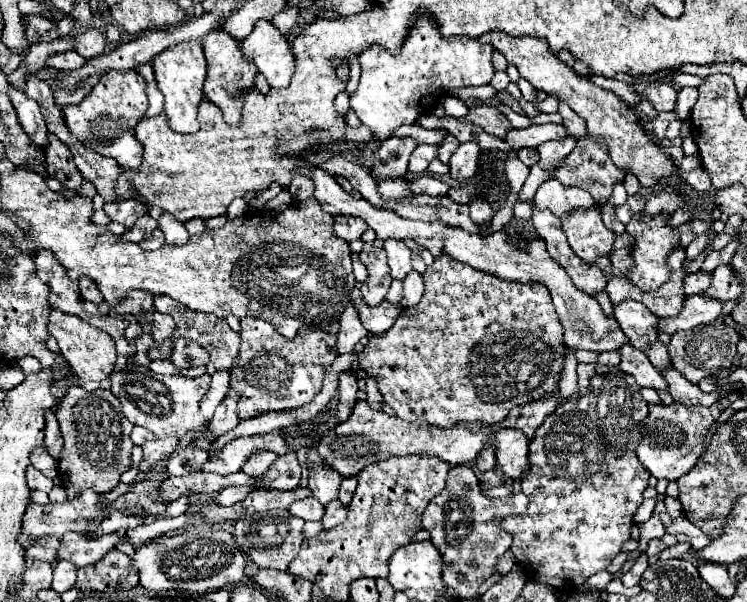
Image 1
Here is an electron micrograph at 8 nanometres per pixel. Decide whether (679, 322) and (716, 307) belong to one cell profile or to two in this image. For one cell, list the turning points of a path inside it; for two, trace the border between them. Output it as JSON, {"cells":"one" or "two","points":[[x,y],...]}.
{"cells":"one","points":[[700,316]]}

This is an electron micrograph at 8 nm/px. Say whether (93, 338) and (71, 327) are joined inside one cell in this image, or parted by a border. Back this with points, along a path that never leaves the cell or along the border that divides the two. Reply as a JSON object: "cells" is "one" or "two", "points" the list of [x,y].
{"cells":"one","points":[[93,335]]}

